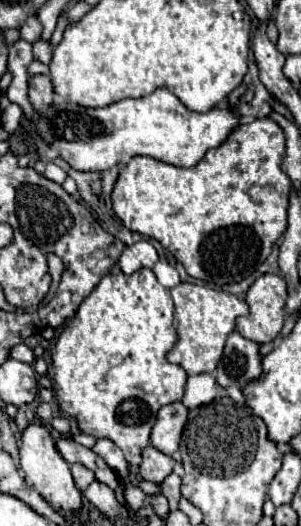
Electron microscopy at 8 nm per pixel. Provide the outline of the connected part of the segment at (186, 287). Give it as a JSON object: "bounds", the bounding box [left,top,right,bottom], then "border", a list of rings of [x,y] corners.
{"bounds":[166,282,248,376],"border":[[[184,282],[174,286],[170,294],[174,302],[174,328],[178,332],[178,342],[166,354],[168,362],[182,366],[188,376],[214,372],[218,360],[222,358],[226,338],[234,330],[236,318],[248,314],[248,304],[224,290]]]}

